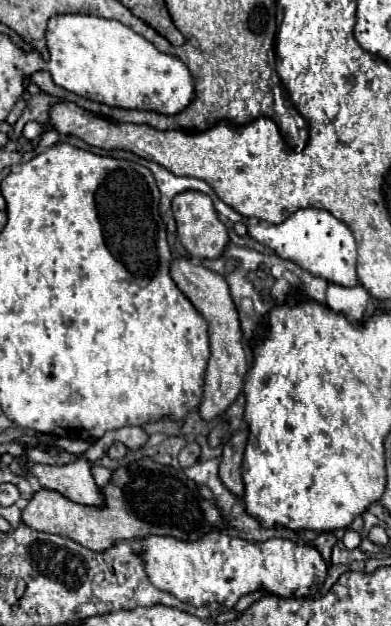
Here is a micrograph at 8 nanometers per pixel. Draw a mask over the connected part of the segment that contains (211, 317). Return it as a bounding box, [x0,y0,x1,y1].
[170,259,248,421]

